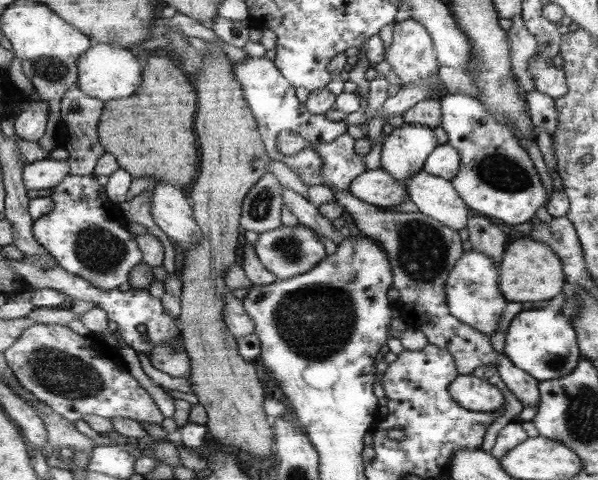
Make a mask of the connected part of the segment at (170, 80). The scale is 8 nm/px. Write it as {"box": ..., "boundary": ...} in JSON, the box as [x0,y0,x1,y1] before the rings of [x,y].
{"box":[98,54,199,186],"boundary":[[[145,54],[142,79],[145,87],[141,87],[141,95],[104,102],[98,124],[99,141],[134,178],[154,177],[162,183],[177,181],[182,186],[189,185],[195,179],[199,161],[193,133],[195,89],[171,58]]]}

